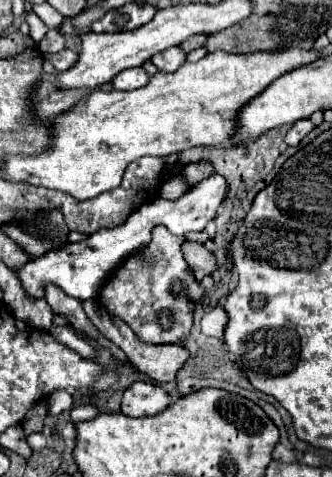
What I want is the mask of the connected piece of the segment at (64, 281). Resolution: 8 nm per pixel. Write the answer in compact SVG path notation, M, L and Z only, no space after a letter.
M211 174L209 178L193 186L189 192L185 192L177 200L157 198L153 202L147 202L141 208L137 208L131 214L131 218L127 218L127 222L115 228L97 230L83 242L69 244L63 250L53 250L51 254L45 254L43 258L35 258L27 262L23 268L17 270L19 280L23 282L23 288L27 290L27 294L31 294L33 298L43 298L43 288L47 282L53 282L55 286L63 288L73 298L79 298L79 300L95 298L99 294L99 286L103 286L103 282L111 276L115 266L119 266L123 258L131 256L133 252L141 250L143 246L151 242L151 230L157 224L165 224L169 232L177 236L185 236L187 232L193 232L193 230L199 232L205 228L209 220L215 218L215 212L219 204L223 202L225 194L227 194L227 180L221 178L219 174Z

